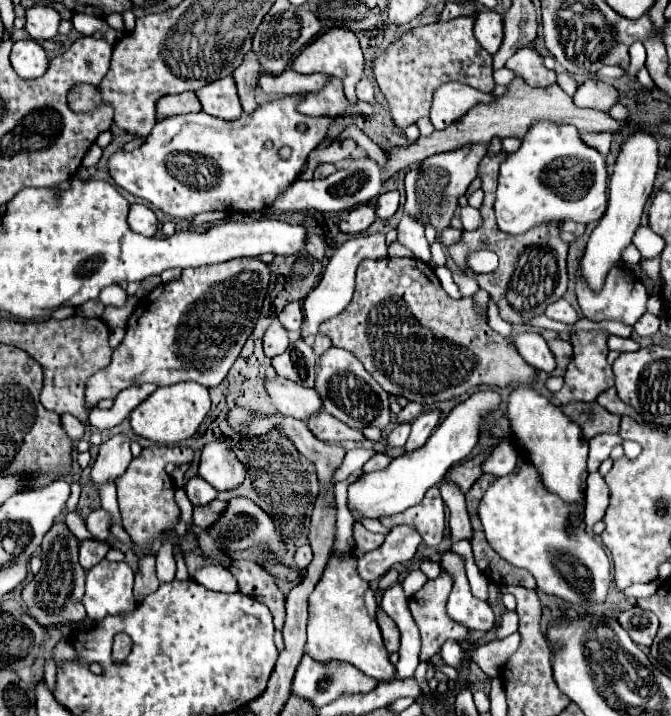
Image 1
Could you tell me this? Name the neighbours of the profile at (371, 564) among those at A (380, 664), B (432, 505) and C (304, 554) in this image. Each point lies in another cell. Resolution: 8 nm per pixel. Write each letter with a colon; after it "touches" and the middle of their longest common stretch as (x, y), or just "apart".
A: touches (358, 571)
B: touches (409, 527)
C: apart

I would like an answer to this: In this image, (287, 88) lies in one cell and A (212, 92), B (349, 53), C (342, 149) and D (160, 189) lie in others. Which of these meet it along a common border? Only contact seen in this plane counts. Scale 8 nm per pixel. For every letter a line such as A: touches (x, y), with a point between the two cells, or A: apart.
A: apart
B: touches (310, 73)
C: apart
D: touches (292, 93)

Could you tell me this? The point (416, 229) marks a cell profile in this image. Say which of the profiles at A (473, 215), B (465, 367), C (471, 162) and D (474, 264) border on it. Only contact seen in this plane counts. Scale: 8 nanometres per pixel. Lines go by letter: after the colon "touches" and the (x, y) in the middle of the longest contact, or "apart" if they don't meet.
A: apart
B: touches (421, 259)
C: touches (415, 219)
D: apart

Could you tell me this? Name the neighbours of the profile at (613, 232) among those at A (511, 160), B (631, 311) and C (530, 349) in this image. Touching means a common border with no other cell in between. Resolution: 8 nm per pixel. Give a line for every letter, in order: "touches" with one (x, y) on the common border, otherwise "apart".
A: touches (607, 199)
B: touches (603, 284)
C: apart

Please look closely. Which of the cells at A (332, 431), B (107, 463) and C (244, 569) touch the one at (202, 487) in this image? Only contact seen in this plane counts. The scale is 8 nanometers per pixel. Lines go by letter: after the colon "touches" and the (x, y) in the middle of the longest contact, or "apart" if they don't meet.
A: apart
B: apart
C: apart

